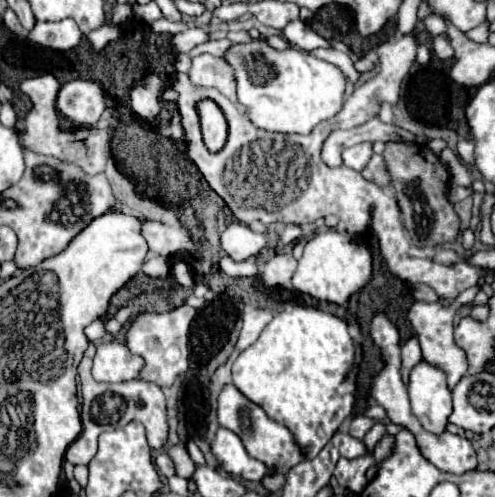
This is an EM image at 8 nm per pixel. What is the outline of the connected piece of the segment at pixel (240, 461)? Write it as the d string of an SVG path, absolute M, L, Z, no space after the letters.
M217 429L215 439L211 441L211 453L215 455L219 467L225 469L229 475L247 481L261 481L267 475L267 467L261 461L249 457L241 439L229 429Z

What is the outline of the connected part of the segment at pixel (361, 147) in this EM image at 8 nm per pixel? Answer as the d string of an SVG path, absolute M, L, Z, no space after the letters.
M359 143L359 145L343 151L343 165L349 169L355 169L355 171L363 171L365 165L369 163L371 155L373 155L371 143Z

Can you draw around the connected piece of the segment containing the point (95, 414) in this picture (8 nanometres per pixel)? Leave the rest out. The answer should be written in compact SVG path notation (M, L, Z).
M89 343L87 351L85 351L81 363L79 363L79 369L77 369L79 379L81 379L81 397L83 397L83 401L81 401L83 431L67 447L65 459L71 461L73 465L89 465L89 461L97 453L97 437L105 429L113 429L111 423L109 425L101 423L105 419L119 419L119 427L133 421L133 419L143 423L145 429L147 429L149 445L153 449L161 449L165 445L165 439L167 439L167 415L165 415L165 395L163 395L163 391L155 383L147 383L147 381L125 381L125 383L99 383L99 381L95 381L91 377L93 355L95 355L95 345Z

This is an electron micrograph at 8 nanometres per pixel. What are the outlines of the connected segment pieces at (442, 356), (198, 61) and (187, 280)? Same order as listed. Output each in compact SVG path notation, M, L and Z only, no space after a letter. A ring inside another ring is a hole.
M471 287L467 291L463 291L451 305L443 305L441 301L437 303L425 303L425 301L415 301L407 313L413 329L415 329L415 335L421 343L421 351L423 351L423 359L427 359L431 365L443 369L447 373L447 383L449 387L453 389L459 379L467 373L467 357L465 357L465 351L461 347L455 345L453 341L453 317L455 317L455 311L465 305L465 303L471 303L473 297L477 295L479 287Z
M213 55L195 57L193 67L189 71L189 77L191 77L193 85L219 89L225 97L229 97L239 107L241 113L245 113L245 109L235 99L235 83L233 83L231 67L221 57L213 57Z
M175 261L171 266L171 275L174 280L180 284L185 285L185 287L191 287L193 285L193 270L189 265L182 261Z

